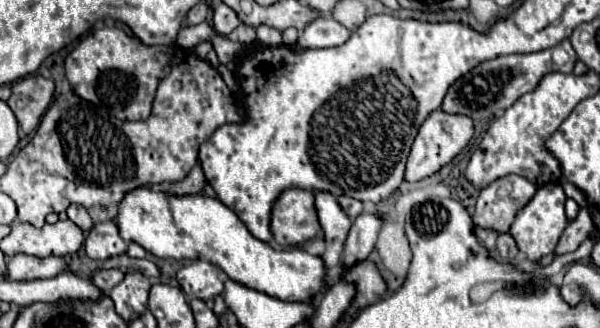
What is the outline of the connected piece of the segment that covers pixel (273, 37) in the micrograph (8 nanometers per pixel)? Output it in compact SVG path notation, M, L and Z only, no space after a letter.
M259 26L259 28L257 28L257 42L259 42L261 46L267 46L267 48L283 46L281 32L279 32L279 30L271 30L269 26Z

